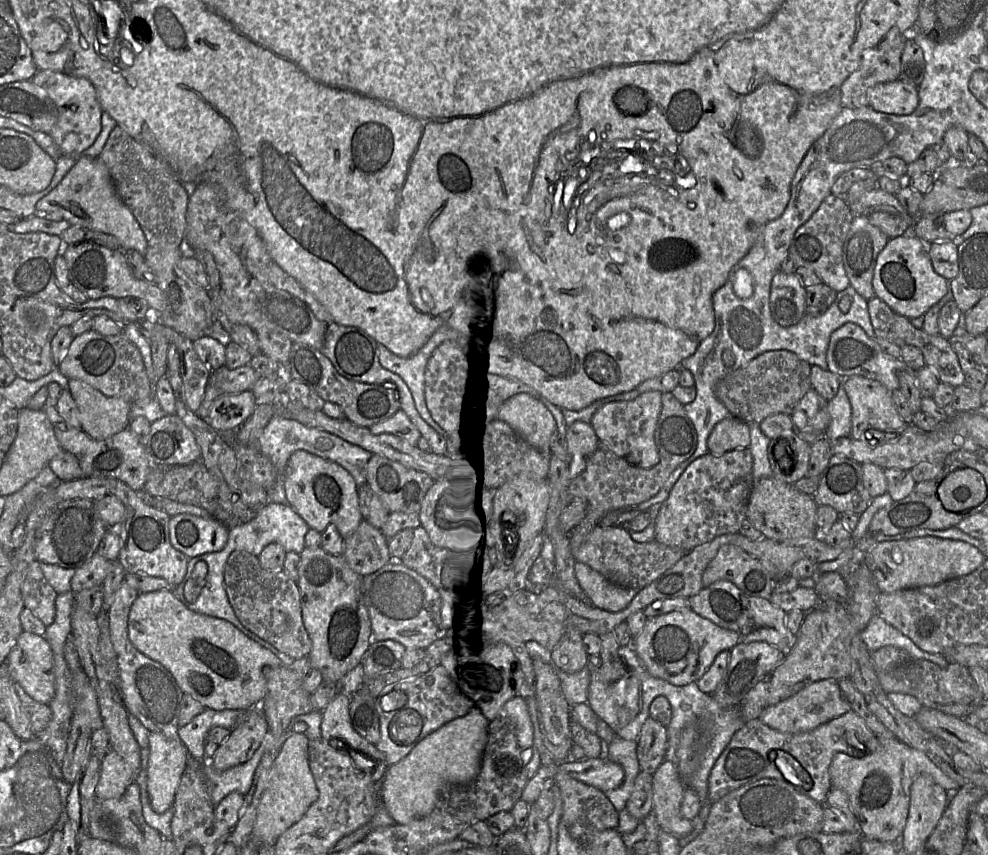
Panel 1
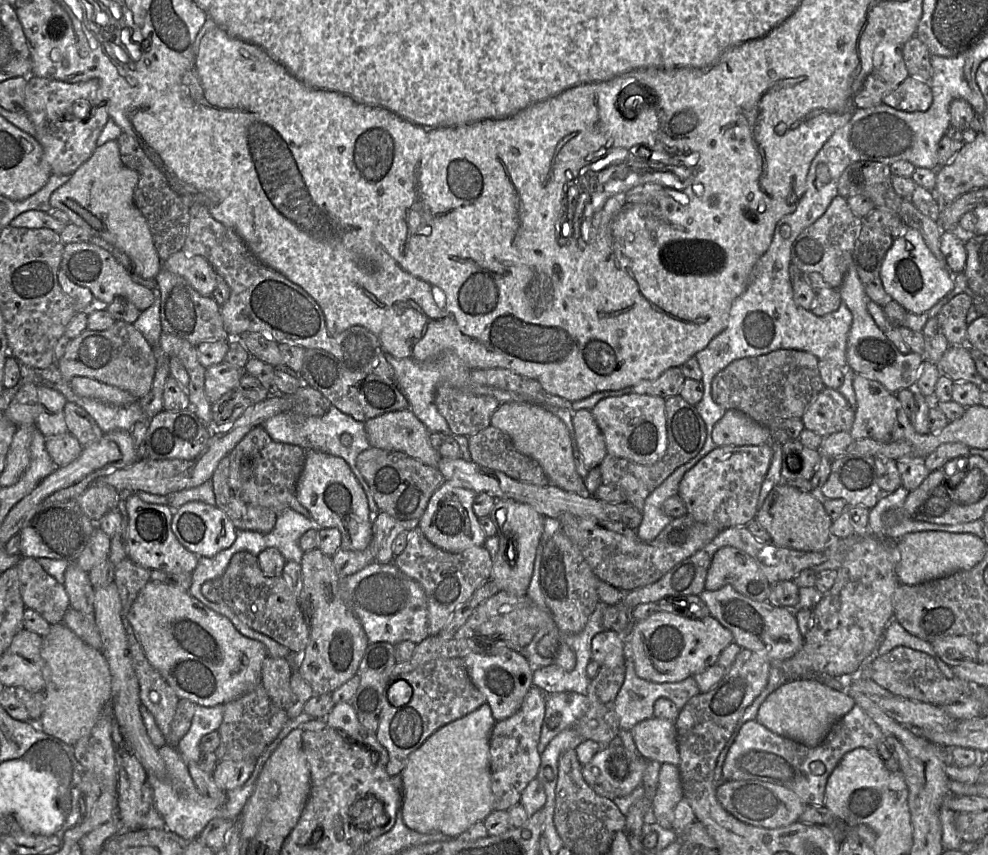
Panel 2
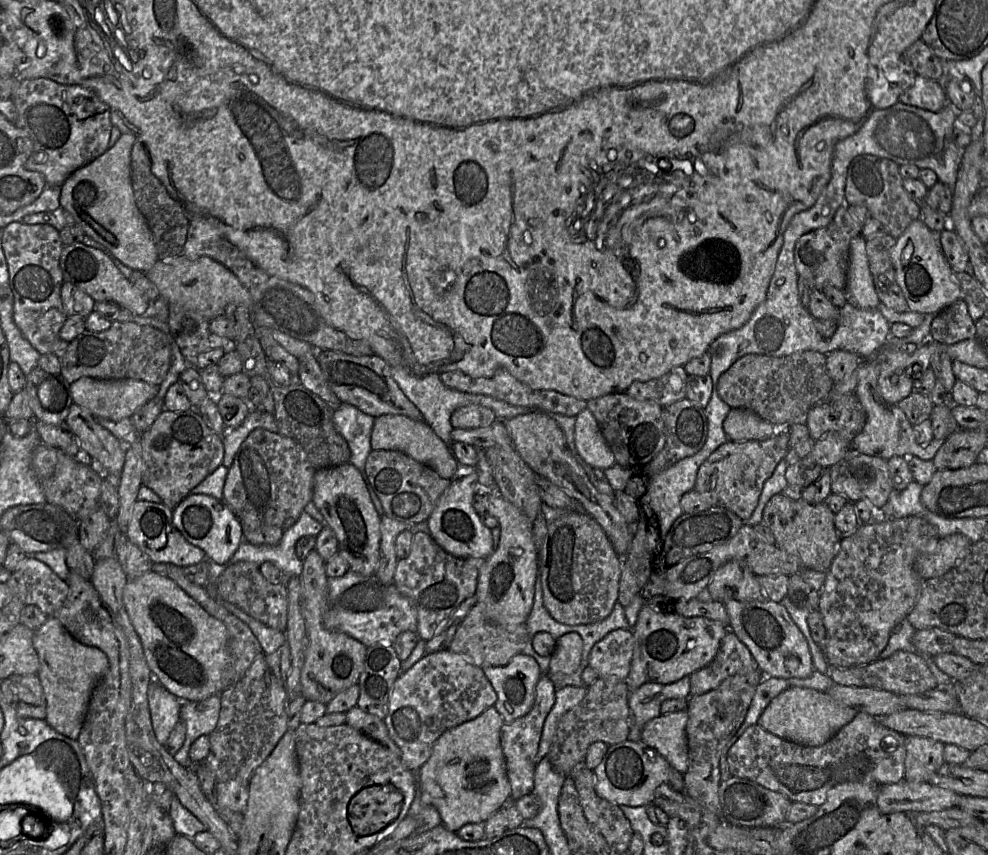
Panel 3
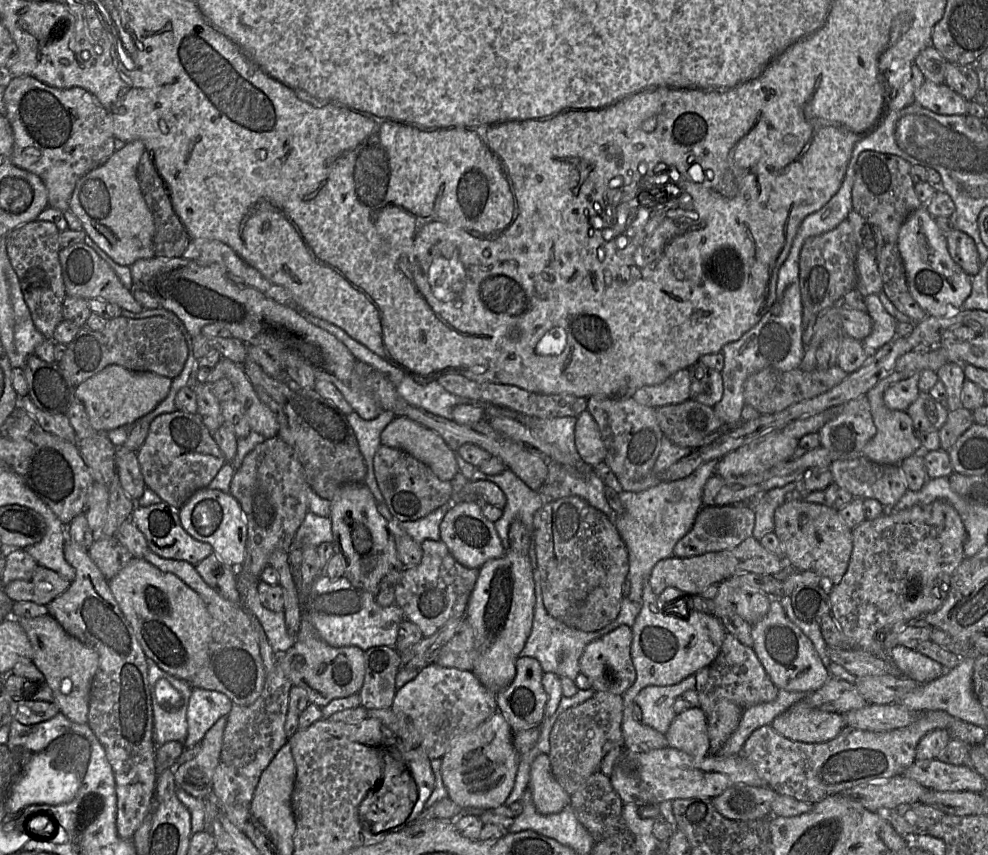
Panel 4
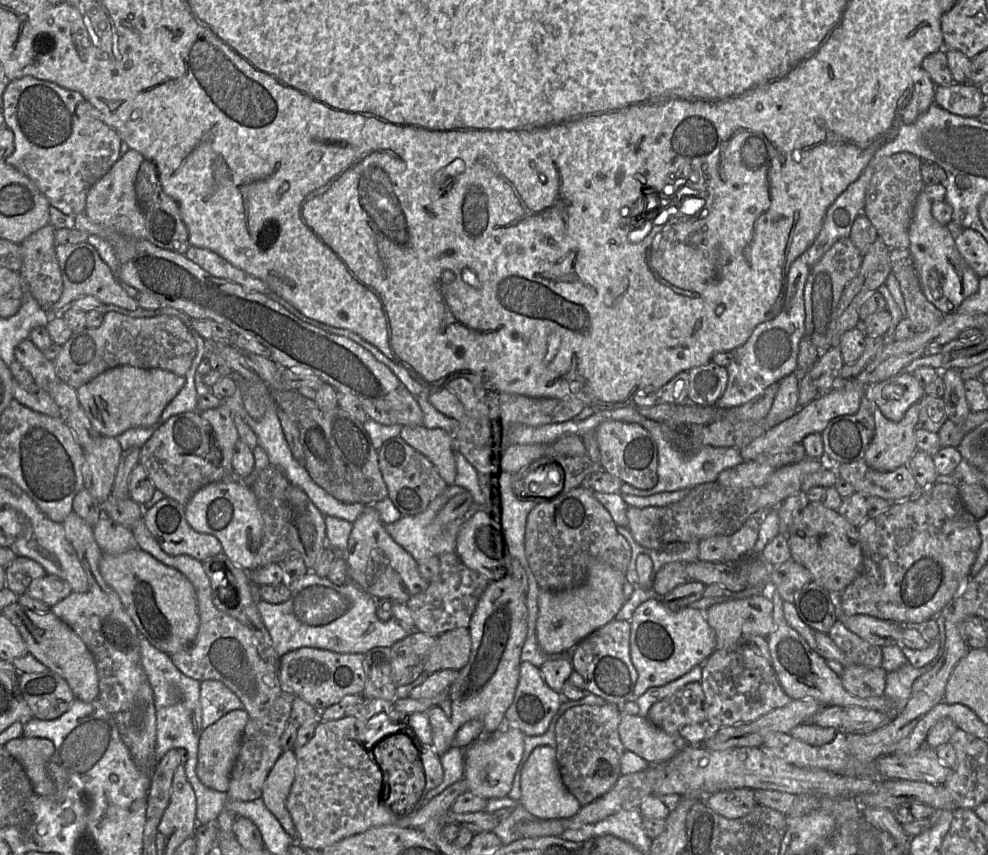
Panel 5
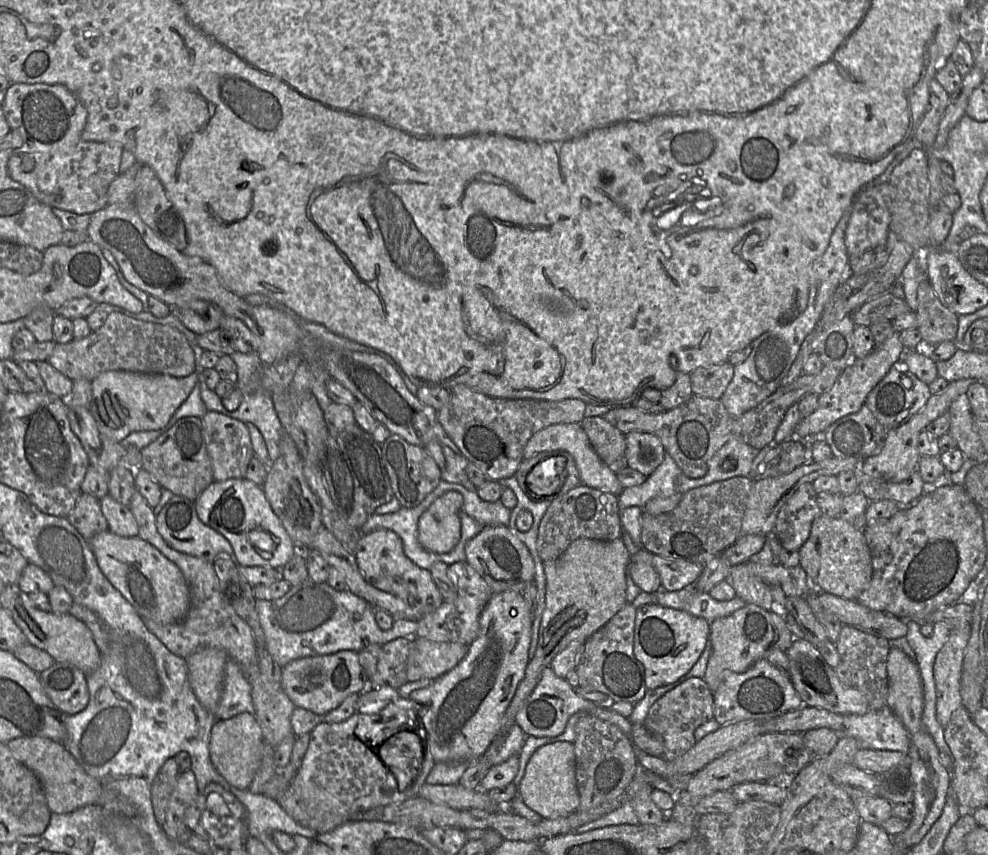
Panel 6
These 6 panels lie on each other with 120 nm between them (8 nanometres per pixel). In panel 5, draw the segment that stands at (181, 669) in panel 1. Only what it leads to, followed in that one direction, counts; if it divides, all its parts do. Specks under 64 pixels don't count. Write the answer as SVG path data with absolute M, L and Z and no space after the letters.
M137 548L118 555L103 554L99 564L105 582L118 594L139 633L158 650L171 656L188 648L199 630L196 591L191 582L175 568L166 566L151 554Z

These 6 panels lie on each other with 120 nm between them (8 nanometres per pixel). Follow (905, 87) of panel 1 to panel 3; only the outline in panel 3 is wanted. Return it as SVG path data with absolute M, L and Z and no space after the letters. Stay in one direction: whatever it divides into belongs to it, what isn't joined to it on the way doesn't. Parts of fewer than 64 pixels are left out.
M917 75L911 87L899 96L899 102L933 113L949 104L942 81L935 81Z

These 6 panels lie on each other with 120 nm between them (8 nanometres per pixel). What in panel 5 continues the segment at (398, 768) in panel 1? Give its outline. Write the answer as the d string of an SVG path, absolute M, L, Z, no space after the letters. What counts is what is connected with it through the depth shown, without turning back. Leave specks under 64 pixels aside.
M510 723L502 724L492 734L483 735L464 750L464 776L468 791L487 800L502 798L510 792L524 752L524 734Z

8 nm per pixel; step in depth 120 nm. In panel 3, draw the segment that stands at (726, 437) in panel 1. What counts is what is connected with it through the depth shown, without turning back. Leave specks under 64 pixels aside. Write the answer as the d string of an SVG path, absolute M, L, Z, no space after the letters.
M732 408L723 422L729 441L765 440L779 428L762 419L753 411Z

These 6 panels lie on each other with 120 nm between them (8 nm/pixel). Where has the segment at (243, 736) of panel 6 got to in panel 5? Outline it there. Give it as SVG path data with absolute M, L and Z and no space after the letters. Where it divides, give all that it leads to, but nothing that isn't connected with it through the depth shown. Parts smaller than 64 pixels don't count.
M233 710L202 731L199 738L196 773L206 787L219 792L228 791L231 772L249 719L249 714L245 710Z

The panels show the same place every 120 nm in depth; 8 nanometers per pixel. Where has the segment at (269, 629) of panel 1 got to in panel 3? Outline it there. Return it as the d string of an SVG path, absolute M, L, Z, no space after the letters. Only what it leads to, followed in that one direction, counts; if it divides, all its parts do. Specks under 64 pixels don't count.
M237 562L216 579L216 586L209 583L205 586L214 599L222 599L243 610L249 616L265 625L285 632L288 620L288 592L285 581L271 583L263 577L259 566L252 562Z

